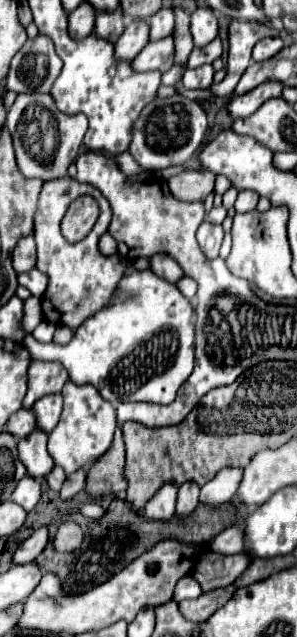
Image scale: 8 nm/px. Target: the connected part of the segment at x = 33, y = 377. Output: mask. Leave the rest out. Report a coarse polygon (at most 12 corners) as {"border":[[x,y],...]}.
{"border":[[32,361],[22,407],[60,393],[68,373],[58,363]]}

